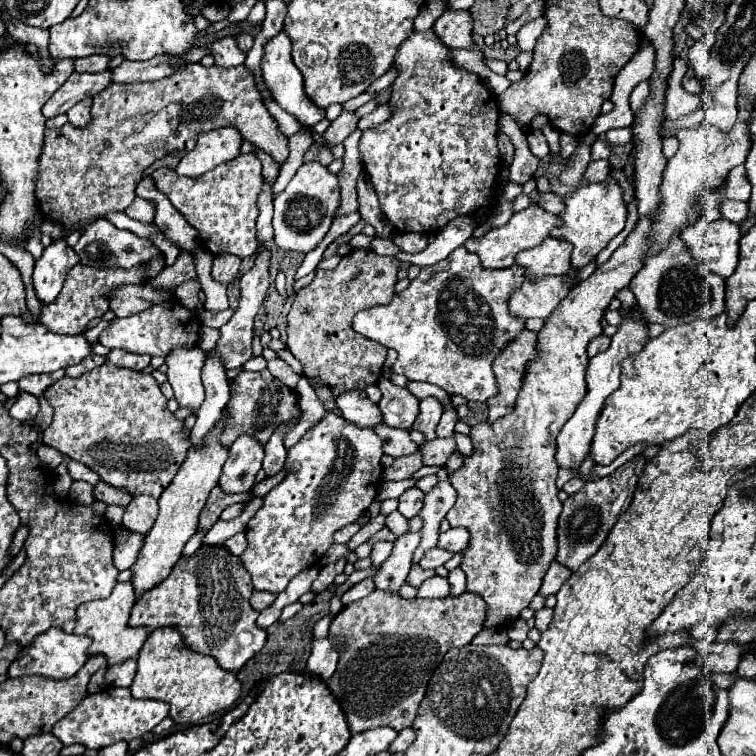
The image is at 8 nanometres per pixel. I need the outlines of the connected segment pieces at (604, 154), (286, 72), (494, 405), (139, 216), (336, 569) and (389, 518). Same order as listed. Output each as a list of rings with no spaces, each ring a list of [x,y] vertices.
[[[598,139],[598,141],[592,143],[592,147],[590,147],[590,157],[592,159],[608,159],[608,155],[610,155],[610,145],[606,141]]]
[[[280,31],[278,35],[274,35],[272,39],[266,41],[266,45],[264,45],[264,57],[262,57],[262,77],[268,83],[268,87],[272,91],[272,97],[276,99],[276,103],[284,111],[288,111],[290,115],[294,115],[300,123],[304,123],[308,127],[314,127],[320,119],[324,119],[324,111],[320,107],[316,107],[314,103],[310,103],[310,99],[306,97],[304,87],[302,87],[302,73],[298,71],[298,67],[292,61],[290,47],[292,47],[290,37],[284,31]]]
[[[520,331],[516,339],[512,339],[492,361],[492,371],[498,379],[498,393],[488,399],[488,421],[500,419],[508,415],[514,407],[514,399],[520,391],[524,369],[528,359],[536,355],[536,333],[534,331]]]
[[[134,199],[134,203],[124,211],[128,217],[136,219],[136,221],[142,221],[142,223],[154,223],[154,215],[156,215],[156,205],[154,201],[148,201],[148,199]]]
[[[341,558],[340,561],[336,561],[334,564],[324,565],[324,567],[320,569],[318,579],[312,583],[312,591],[316,591],[316,593],[324,591],[324,589],[334,581],[334,577],[336,577],[336,575],[344,573],[346,564],[347,560],[345,558]]]
[[[392,511],[386,515],[386,527],[394,533],[394,535],[402,535],[408,531],[408,521],[406,517],[402,517],[398,511]]]

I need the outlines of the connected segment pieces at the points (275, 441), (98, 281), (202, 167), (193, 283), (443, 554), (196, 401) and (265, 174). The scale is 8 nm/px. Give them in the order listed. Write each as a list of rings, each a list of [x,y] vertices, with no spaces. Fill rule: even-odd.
[[[294,417],[294,419],[286,421],[286,423],[282,423],[282,425],[278,425],[278,427],[274,429],[272,437],[268,439],[268,443],[266,443],[266,447],[264,447],[266,455],[264,455],[264,465],[262,465],[262,469],[266,471],[266,475],[276,475],[276,473],[284,467],[286,449],[284,449],[284,443],[282,443],[282,441],[284,441],[286,433],[292,431],[294,425],[298,425],[298,423],[300,423],[300,417]]]
[[[150,263],[150,275],[144,275],[142,267],[136,267],[136,271],[122,271],[122,269],[110,269],[110,271],[98,271],[86,265],[76,265],[70,275],[66,277],[64,289],[58,295],[58,299],[42,309],[42,323],[58,333],[82,333],[86,329],[86,323],[94,317],[102,317],[108,311],[106,295],[112,287],[118,287],[122,283],[140,283],[150,281],[162,271],[164,263]]]
[[[234,127],[204,131],[200,133],[196,147],[182,155],[176,173],[184,177],[204,175],[206,171],[234,159],[240,151],[240,145],[242,145],[242,135]]]
[[[190,279],[190,281],[184,281],[182,285],[178,285],[174,295],[180,299],[180,303],[184,307],[198,311],[198,309],[202,309],[202,303],[198,301],[198,291],[200,291],[200,283],[196,279]]]
[[[434,547],[434,549],[428,549],[428,551],[424,553],[424,557],[420,559],[420,567],[422,567],[422,569],[438,569],[438,567],[442,567],[450,557],[452,557],[450,551],[444,551],[444,549]]]
[[[180,349],[172,351],[166,357],[168,365],[168,383],[174,389],[174,399],[180,407],[188,407],[192,415],[198,413],[198,409],[204,403],[204,387],[200,381],[200,371],[204,363],[202,349]]]
[[[253,147],[252,153],[256,154],[260,161],[263,163],[264,169],[262,169],[262,177],[266,179],[266,181],[270,181],[270,183],[274,184],[278,174],[280,167],[279,165],[272,159],[272,157],[257,147]]]

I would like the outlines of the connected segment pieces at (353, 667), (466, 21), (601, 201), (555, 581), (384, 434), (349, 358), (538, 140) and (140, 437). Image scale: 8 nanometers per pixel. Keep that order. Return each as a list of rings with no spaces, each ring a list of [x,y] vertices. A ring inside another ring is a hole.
[[[376,589],[364,599],[346,605],[330,625],[330,641],[334,645],[342,645],[336,673],[328,681],[328,689],[340,703],[348,727],[352,733],[368,731],[374,727],[392,727],[402,731],[410,727],[414,715],[418,711],[418,703],[426,691],[426,685],[440,665],[442,657],[450,647],[468,645],[482,629],[486,619],[486,601],[480,595],[470,595],[468,591],[460,597],[444,597],[444,599],[404,599],[394,591]]]
[[[446,9],[444,15],[434,23],[438,37],[452,49],[470,49],[480,51],[472,39],[472,17],[470,11]]]
[[[610,169],[610,175],[606,177],[606,181],[602,183],[590,183],[590,185],[580,185],[576,187],[572,193],[568,193],[566,197],[562,197],[564,201],[564,211],[558,215],[562,219],[562,225],[560,227],[554,227],[550,231],[552,237],[558,237],[558,239],[566,239],[572,243],[572,265],[574,267],[584,267],[588,261],[592,261],[606,245],[612,237],[616,237],[622,229],[624,229],[624,223],[626,223],[626,201],[624,201],[624,191],[622,191],[622,185],[612,177],[612,169]]]
[[[552,561],[550,563],[550,569],[546,571],[546,575],[544,575],[544,579],[542,579],[542,587],[540,587],[540,593],[544,595],[544,597],[548,597],[548,595],[552,595],[552,593],[558,593],[558,589],[562,587],[562,583],[570,577],[570,569],[568,567],[564,567],[562,563],[558,563],[558,561]]]
[[[378,423],[378,427],[374,431],[384,441],[384,447],[382,447],[384,453],[388,453],[392,457],[410,455],[418,449],[418,445],[410,439],[410,433],[406,429],[392,429],[386,423]]]
[[[352,249],[330,271],[316,271],[314,281],[296,293],[288,313],[288,349],[304,365],[304,375],[320,377],[334,395],[364,389],[382,377],[386,347],[360,335],[352,327],[358,311],[390,303],[394,295],[400,259],[382,257],[372,249]]]
[[[538,129],[528,131],[528,145],[530,145],[530,151],[532,151],[538,159],[544,159],[544,157],[550,153],[550,147],[548,147],[548,143],[546,143],[546,137],[544,137],[542,131],[538,131]]]
[[[102,365],[78,379],[58,379],[44,391],[44,397],[54,407],[54,419],[42,433],[44,443],[68,455],[70,459],[84,463],[96,471],[104,483],[124,489],[132,497],[150,495],[158,499],[186,459],[190,441],[184,441],[184,425],[166,409],[168,399],[160,393],[158,383],[148,373]]]

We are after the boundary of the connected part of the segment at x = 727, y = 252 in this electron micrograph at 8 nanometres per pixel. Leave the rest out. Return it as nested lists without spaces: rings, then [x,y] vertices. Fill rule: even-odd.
[[[716,219],[712,223],[698,221],[682,231],[682,241],[688,253],[722,279],[728,279],[736,271],[740,237],[740,225],[726,219]]]

